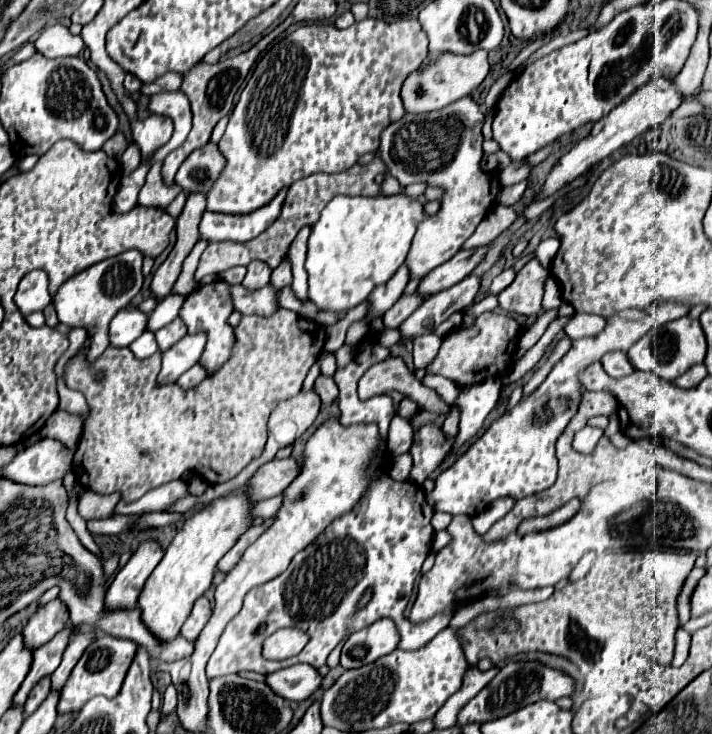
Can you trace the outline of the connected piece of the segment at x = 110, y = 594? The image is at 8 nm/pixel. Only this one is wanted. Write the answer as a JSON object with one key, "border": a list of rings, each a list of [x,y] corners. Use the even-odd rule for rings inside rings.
{"border":[[[155,539],[143,541],[127,565],[115,575],[105,597],[107,609],[137,609],[141,589],[163,559],[163,553],[163,547]]]}

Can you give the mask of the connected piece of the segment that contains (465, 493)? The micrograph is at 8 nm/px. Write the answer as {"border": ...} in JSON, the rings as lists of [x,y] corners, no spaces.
{"border":[[[665,301],[647,309],[619,311],[617,315],[611,315],[607,319],[607,325],[599,335],[573,341],[569,353],[551,369],[547,379],[531,395],[523,395],[511,411],[497,417],[491,427],[435,479],[435,487],[425,495],[425,501],[433,507],[433,511],[477,517],[489,503],[501,497],[513,497],[515,501],[519,501],[551,487],[557,477],[555,441],[567,427],[569,419],[575,415],[577,403],[581,401],[581,385],[577,385],[577,373],[581,373],[589,363],[599,361],[605,351],[629,351],[629,347],[637,339],[641,339],[645,331],[685,317],[689,311],[691,305],[675,301]]]}

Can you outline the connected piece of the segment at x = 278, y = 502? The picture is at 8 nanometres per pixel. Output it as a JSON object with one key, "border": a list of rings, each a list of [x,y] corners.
{"border":[[[283,495],[273,497],[273,499],[267,499],[267,501],[259,501],[257,507],[253,509],[253,515],[255,515],[255,517],[263,517],[263,519],[275,517],[275,515],[279,513],[281,505],[283,505]]]}

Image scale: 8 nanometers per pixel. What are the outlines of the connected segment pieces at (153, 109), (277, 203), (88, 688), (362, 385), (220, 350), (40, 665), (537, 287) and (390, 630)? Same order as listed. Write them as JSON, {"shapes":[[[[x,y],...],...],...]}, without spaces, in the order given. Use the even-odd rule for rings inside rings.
{"shapes":[[[[171,91],[171,93],[151,95],[147,109],[153,115],[171,117],[175,123],[175,132],[173,132],[169,142],[151,157],[151,165],[153,165],[159,161],[162,162],[171,151],[184,143],[185,137],[191,131],[191,107],[189,107],[189,101],[185,99],[185,95],[181,91]]],[[[285,191],[269,203],[269,207],[261,207],[261,211],[253,211],[253,215],[217,215],[217,213],[203,213],[203,219],[199,223],[199,239],[205,239],[207,243],[221,243],[221,241],[235,241],[245,243],[249,239],[255,239],[259,233],[263,233],[281,211],[281,203],[285,201]]],[[[105,633],[99,635],[95,639],[95,643],[85,649],[83,657],[79,659],[71,677],[67,679],[65,687],[61,689],[61,699],[59,699],[57,711],[59,713],[77,713],[89,699],[93,699],[97,695],[113,699],[123,685],[123,679],[125,679],[125,675],[133,663],[135,651],[137,651],[137,643],[133,643],[133,641],[117,639],[117,637],[111,637]]],[[[387,357],[385,361],[371,365],[359,379],[359,399],[369,399],[389,391],[399,391],[411,397],[419,403],[419,409],[449,413],[449,405],[445,405],[433,389],[421,385],[401,357]]],[[[217,279],[215,283],[209,283],[209,285],[199,285],[195,291],[191,291],[185,297],[183,307],[179,311],[179,317],[187,325],[189,333],[197,333],[197,331],[205,331],[207,333],[207,345],[205,345],[205,351],[203,351],[199,363],[205,365],[209,375],[213,371],[217,371],[225,363],[225,359],[229,359],[229,355],[231,355],[233,327],[227,325],[227,317],[231,313],[233,313],[233,303],[229,299],[229,285],[225,281],[221,281],[221,279]]],[[[71,625],[71,627],[65,627],[65,629],[59,631],[49,643],[37,647],[37,649],[33,651],[31,671],[29,671],[29,675],[25,677],[25,681],[23,681],[21,689],[17,691],[17,695],[13,697],[13,705],[17,705],[17,703],[25,705],[25,699],[29,697],[29,691],[31,691],[45,675],[51,675],[51,673],[59,667],[61,655],[63,655],[63,651],[65,651],[65,647],[67,647],[67,643],[69,643],[69,639],[71,639],[73,633],[75,633],[75,627],[73,627],[73,625]]],[[[529,275],[517,277],[507,287],[507,291],[499,295],[499,307],[517,315],[537,313],[541,309],[545,279],[547,279],[545,275],[543,277],[529,277]]],[[[379,619],[369,627],[355,631],[341,653],[341,667],[355,669],[377,661],[383,655],[389,655],[399,645],[397,627],[391,619]]]]}

